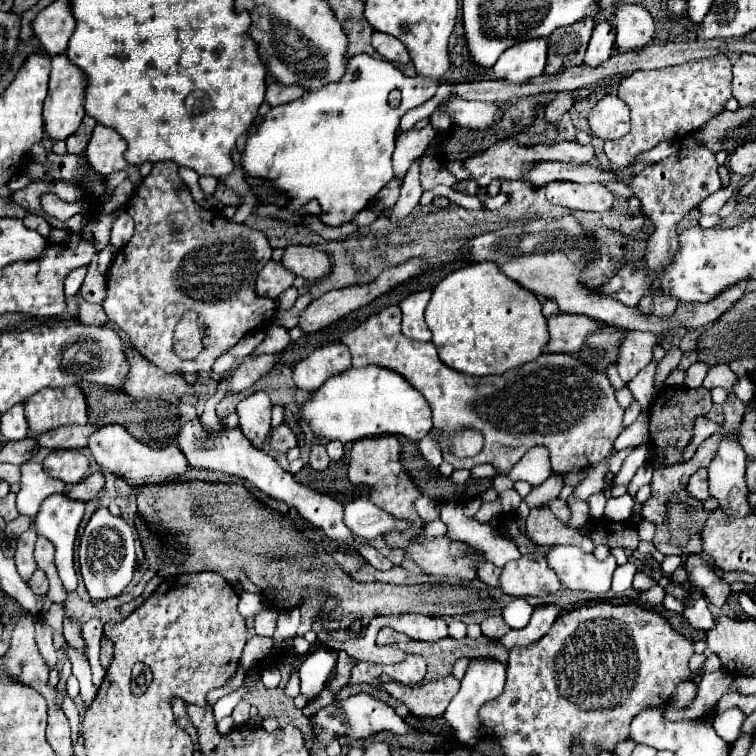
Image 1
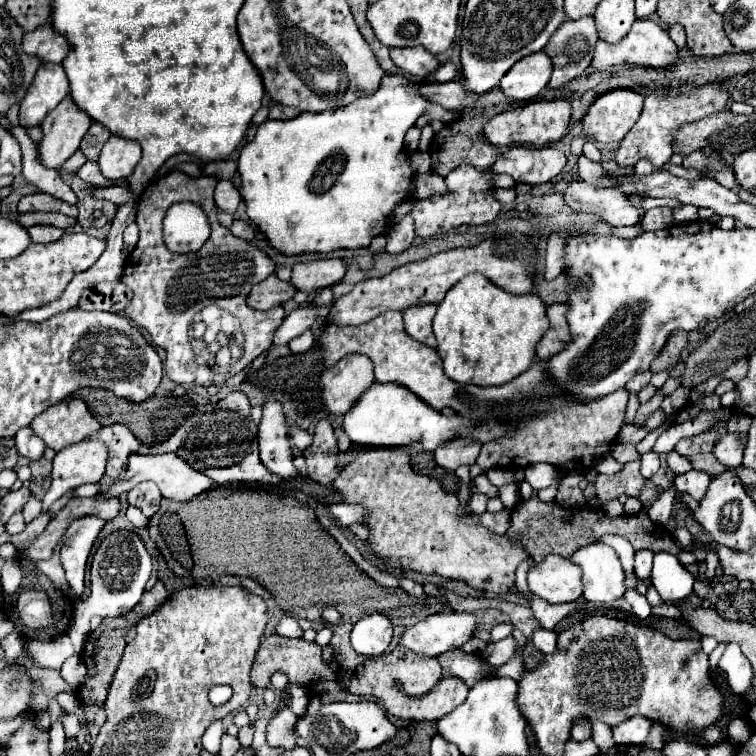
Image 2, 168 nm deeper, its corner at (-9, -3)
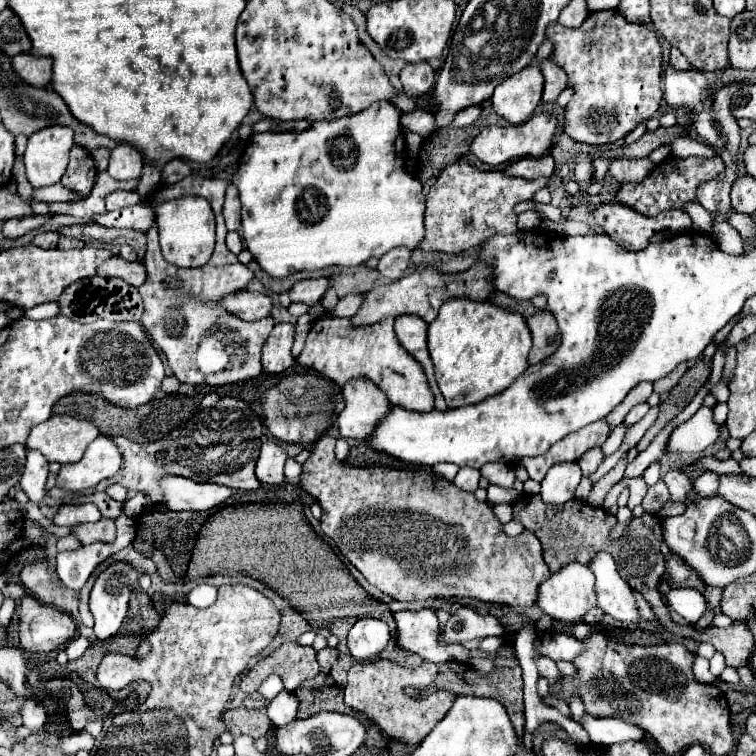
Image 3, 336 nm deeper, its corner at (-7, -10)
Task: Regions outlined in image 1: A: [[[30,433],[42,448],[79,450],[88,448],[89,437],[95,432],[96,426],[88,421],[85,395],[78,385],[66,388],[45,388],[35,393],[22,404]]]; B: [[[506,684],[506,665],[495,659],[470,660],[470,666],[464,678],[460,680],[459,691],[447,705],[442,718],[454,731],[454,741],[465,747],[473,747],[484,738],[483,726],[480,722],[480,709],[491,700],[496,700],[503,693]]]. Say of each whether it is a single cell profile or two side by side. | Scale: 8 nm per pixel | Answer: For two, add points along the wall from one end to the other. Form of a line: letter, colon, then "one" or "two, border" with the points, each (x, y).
A: two, border (88, 422), (55, 427), (35, 438)
B: one

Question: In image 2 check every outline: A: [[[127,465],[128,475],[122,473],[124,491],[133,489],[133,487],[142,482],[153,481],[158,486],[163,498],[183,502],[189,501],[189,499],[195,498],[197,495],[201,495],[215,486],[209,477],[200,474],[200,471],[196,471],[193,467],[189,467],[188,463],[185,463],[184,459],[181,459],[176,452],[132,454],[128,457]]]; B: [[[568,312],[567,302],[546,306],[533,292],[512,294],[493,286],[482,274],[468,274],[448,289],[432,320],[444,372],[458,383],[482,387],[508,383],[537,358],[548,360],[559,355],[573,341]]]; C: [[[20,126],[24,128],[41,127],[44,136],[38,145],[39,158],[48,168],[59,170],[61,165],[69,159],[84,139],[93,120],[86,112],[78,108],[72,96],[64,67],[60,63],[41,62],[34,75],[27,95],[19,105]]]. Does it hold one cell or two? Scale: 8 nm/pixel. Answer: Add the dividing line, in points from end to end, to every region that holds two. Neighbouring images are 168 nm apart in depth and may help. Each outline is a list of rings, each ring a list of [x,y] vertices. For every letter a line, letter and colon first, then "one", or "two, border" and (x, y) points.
A: one
B: two, border (547, 306), (545, 314), (548, 319), (548, 327), (536, 344), (537, 357)
C: two, border (69, 96), (66, 96), (41, 121), (41, 126)

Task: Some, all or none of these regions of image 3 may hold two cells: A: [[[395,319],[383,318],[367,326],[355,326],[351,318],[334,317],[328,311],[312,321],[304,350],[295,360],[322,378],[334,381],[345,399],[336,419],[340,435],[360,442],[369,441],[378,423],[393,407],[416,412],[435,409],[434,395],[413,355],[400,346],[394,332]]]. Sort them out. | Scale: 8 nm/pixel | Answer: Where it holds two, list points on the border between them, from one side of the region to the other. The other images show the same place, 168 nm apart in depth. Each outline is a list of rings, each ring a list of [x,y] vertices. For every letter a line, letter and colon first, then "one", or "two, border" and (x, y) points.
A: two, border (340, 388), (350, 379), (365, 377), (385, 395), (392, 407)

